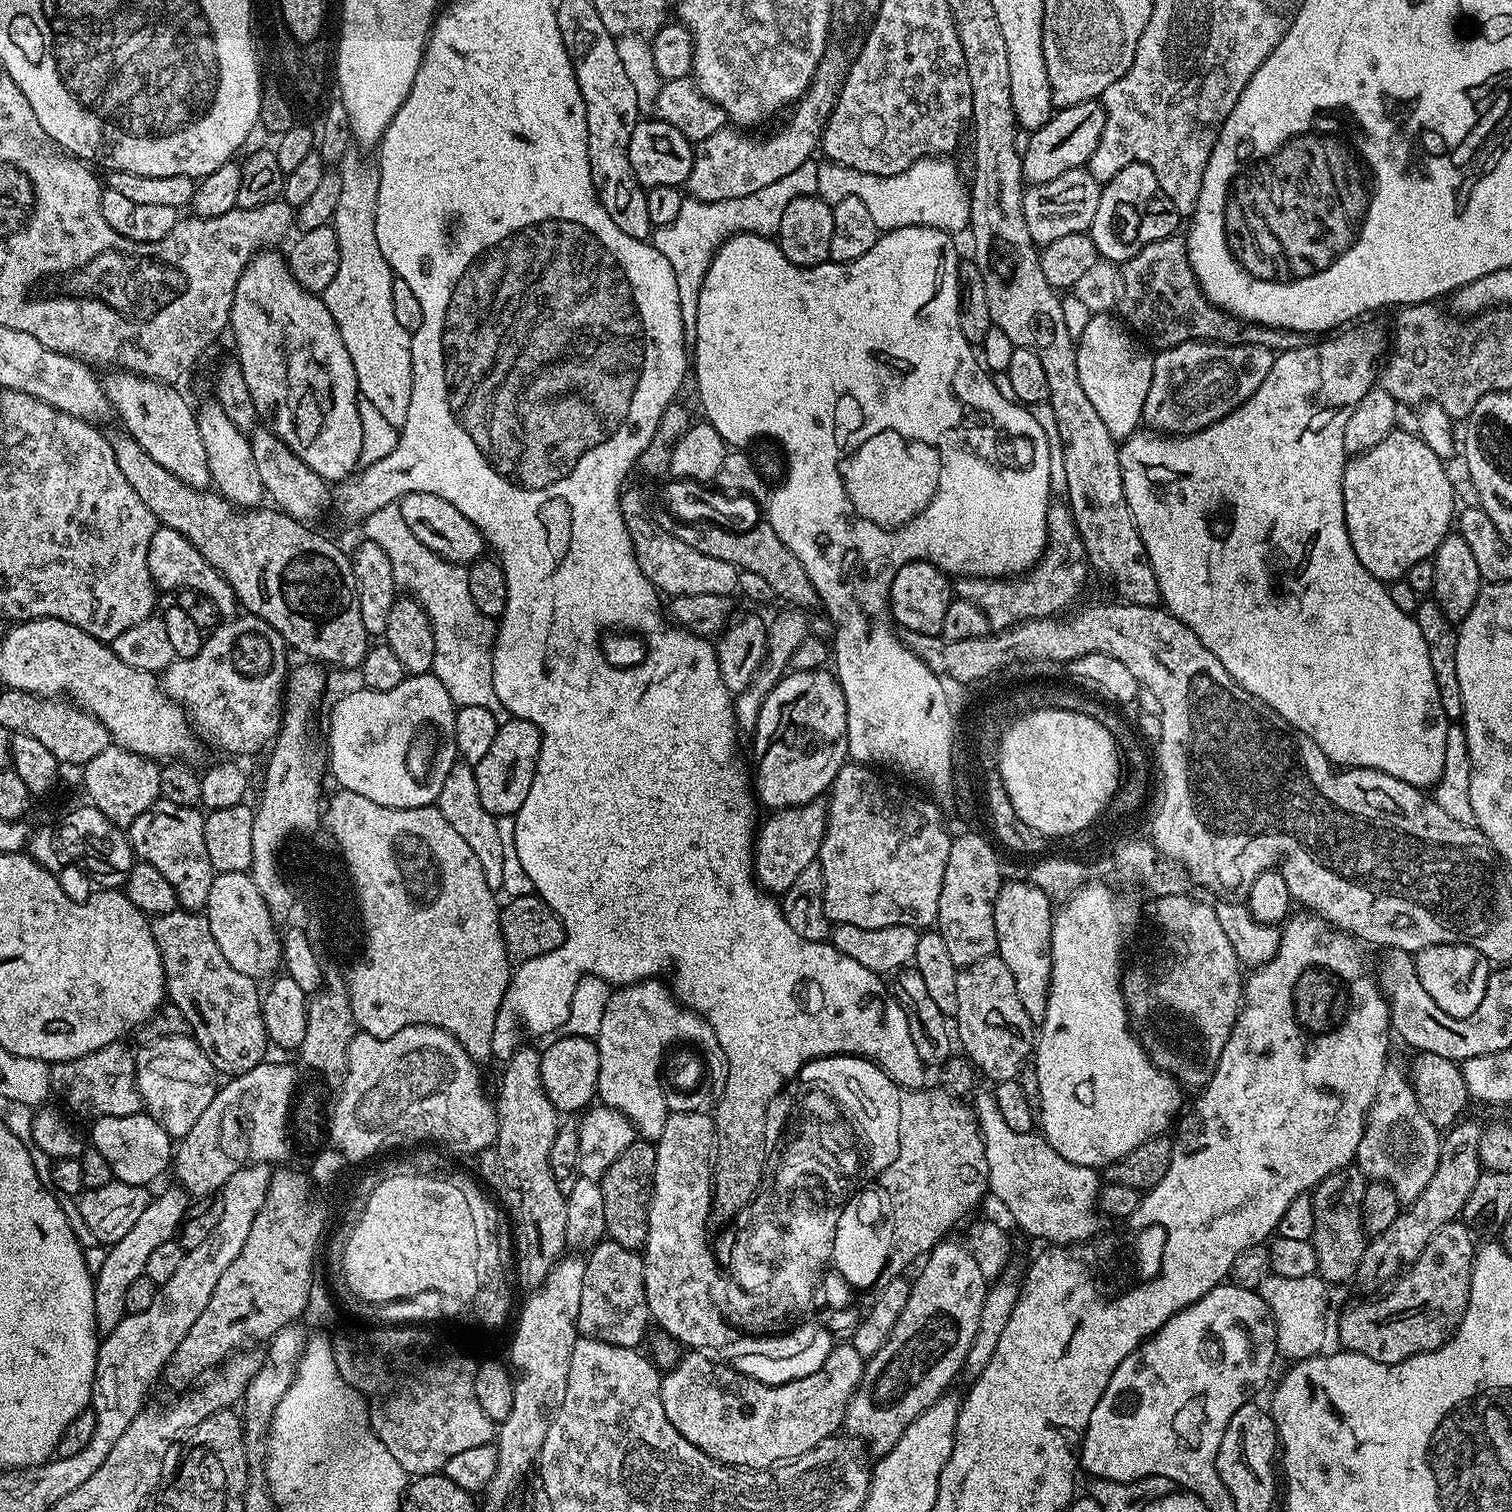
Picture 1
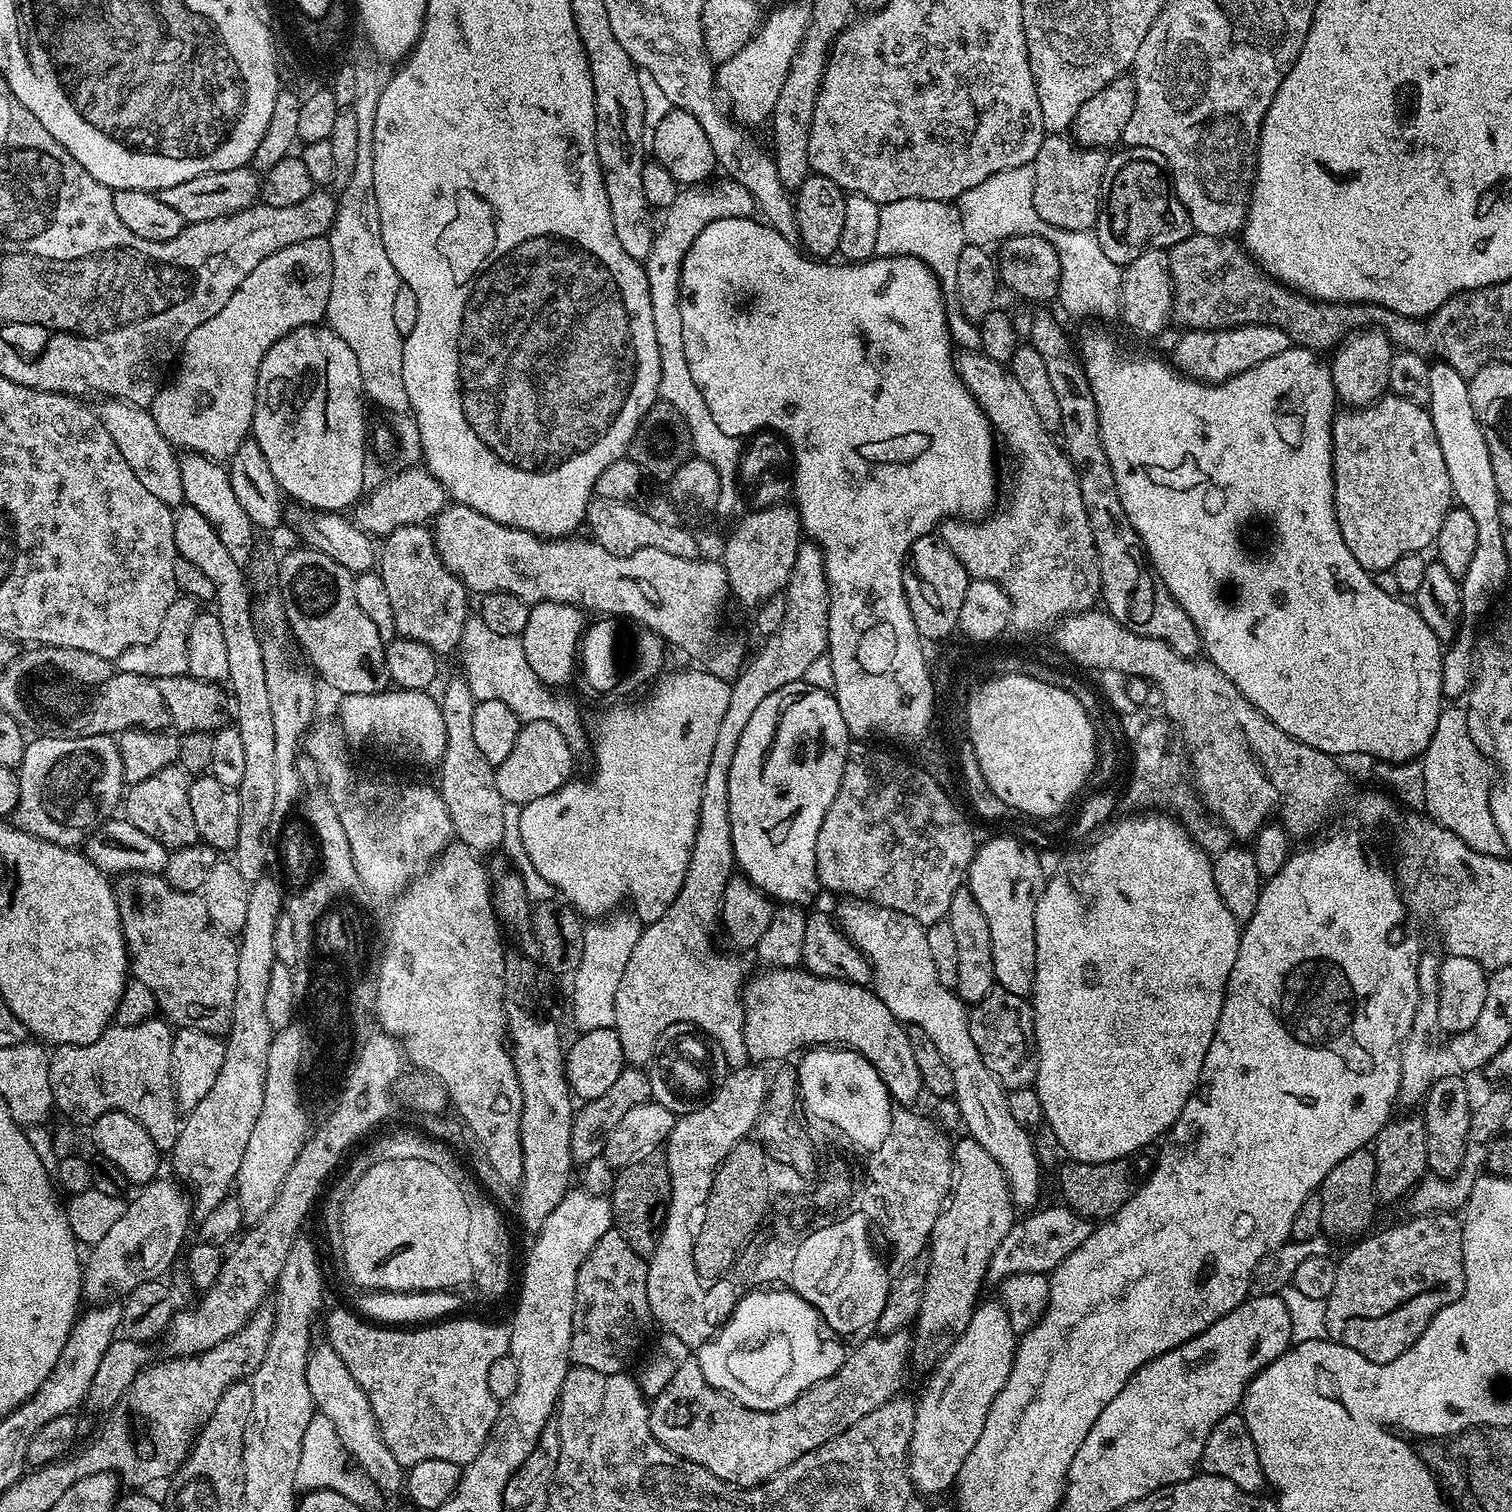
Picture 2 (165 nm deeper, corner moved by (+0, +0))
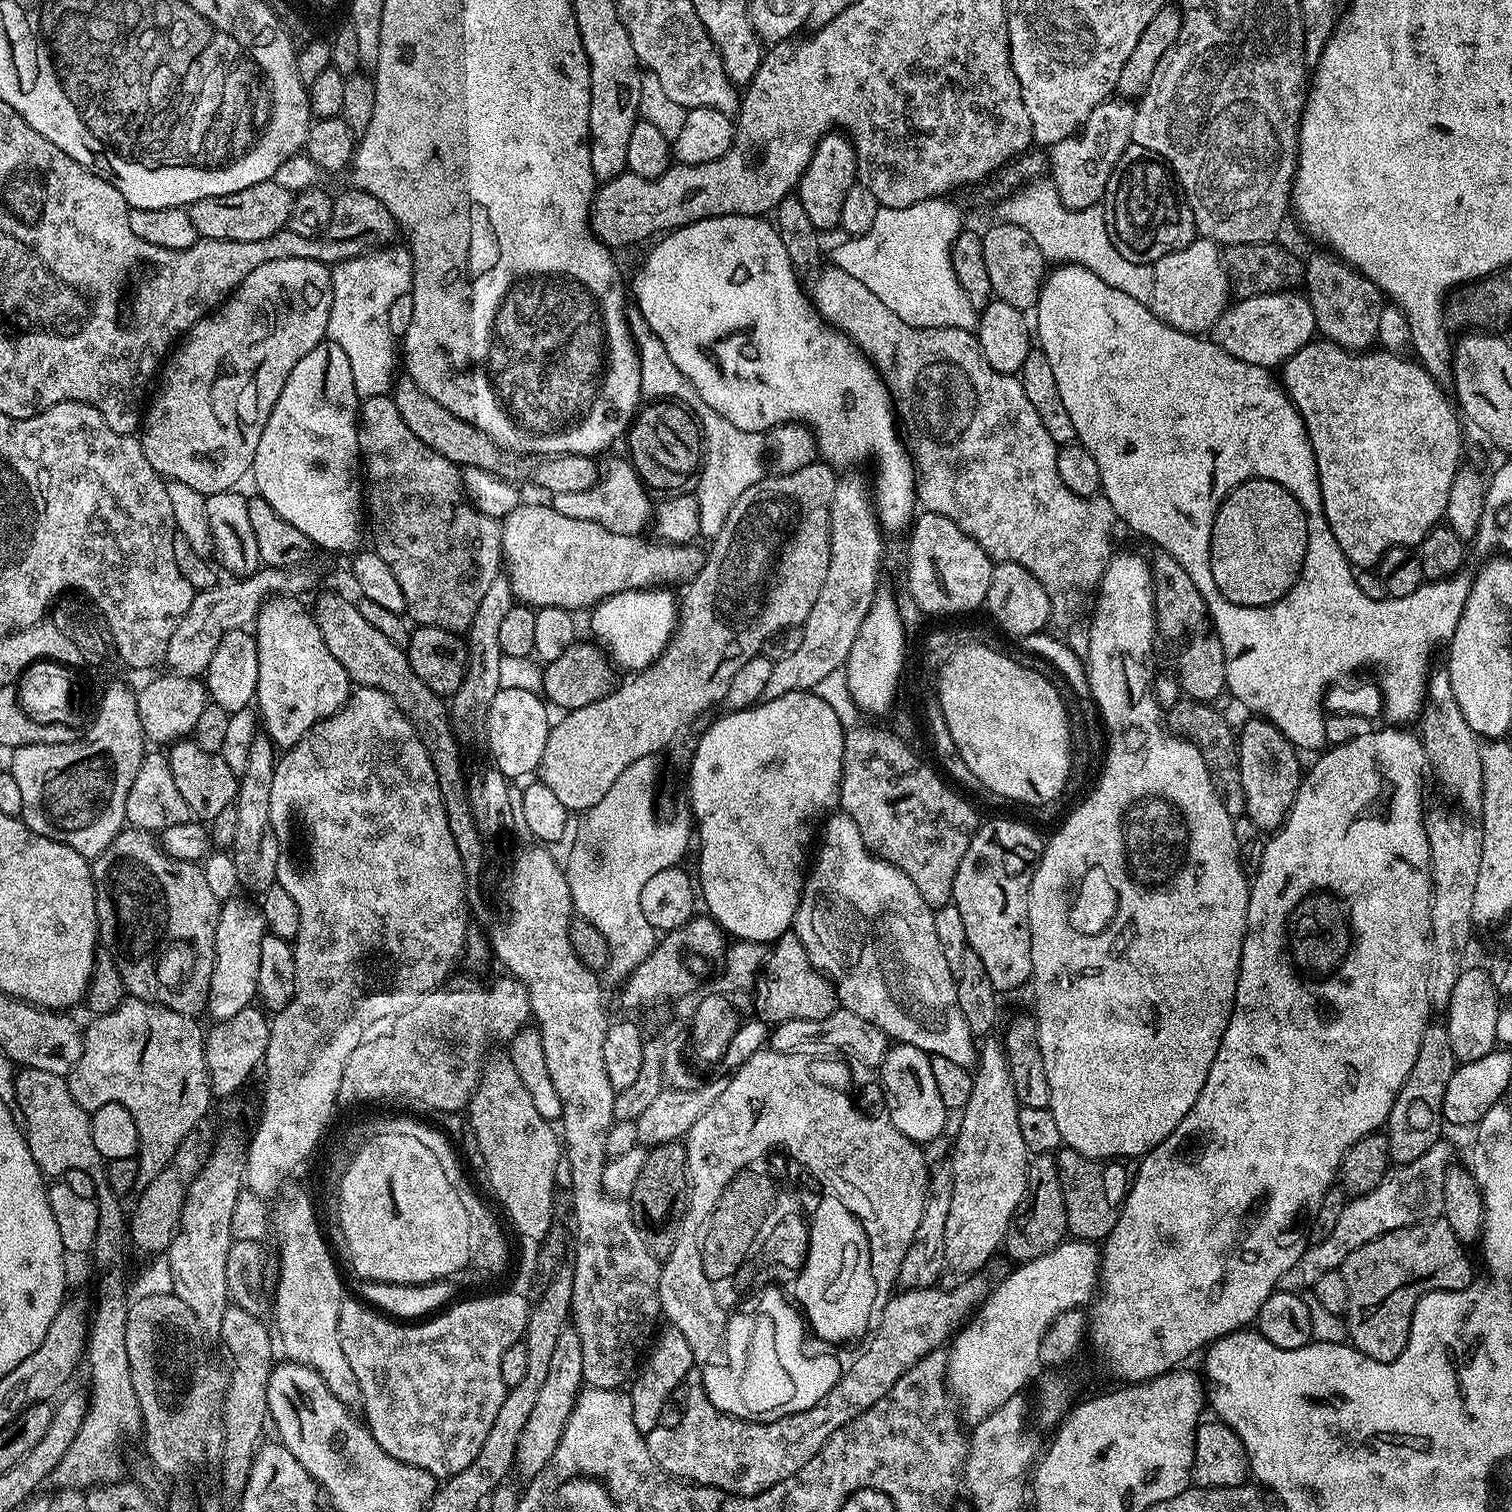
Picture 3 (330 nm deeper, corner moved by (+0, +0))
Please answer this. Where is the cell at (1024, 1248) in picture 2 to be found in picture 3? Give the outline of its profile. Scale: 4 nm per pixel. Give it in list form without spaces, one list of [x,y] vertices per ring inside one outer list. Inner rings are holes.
[[[980,1274],[969,1275],[961,1279],[964,1281],[949,1292],[944,1286],[933,1286],[900,1290],[897,1291],[897,1296],[889,1295],[870,1335],[863,1341],[864,1349],[853,1358],[852,1365],[847,1365],[846,1371],[833,1389],[817,1405],[809,1409],[778,1418],[777,1421],[756,1423],[740,1420],[716,1409],[708,1401],[703,1388],[695,1386],[689,1390],[688,1397],[684,1400],[684,1417],[669,1428],[656,1427],[646,1436],[654,1462],[668,1475],[675,1476],[681,1481],[706,1488],[720,1488],[723,1492],[730,1492],[734,1496],[757,1496],[770,1486],[790,1478],[795,1472],[802,1470],[802,1466],[806,1466],[806,1462],[810,1462],[810,1458],[814,1458],[814,1454],[818,1454],[818,1450],[822,1450],[822,1446],[826,1446],[829,1438],[838,1430],[842,1430],[842,1426],[846,1426],[854,1418],[858,1418],[858,1414],[870,1410],[870,1406],[878,1403],[890,1390],[890,1386],[894,1386],[894,1382],[898,1382],[898,1378],[902,1378],[902,1374],[910,1370],[910,1366],[926,1358],[926,1354],[943,1349],[949,1343],[953,1333],[984,1303],[990,1291],[990,1284],[982,1277]]]

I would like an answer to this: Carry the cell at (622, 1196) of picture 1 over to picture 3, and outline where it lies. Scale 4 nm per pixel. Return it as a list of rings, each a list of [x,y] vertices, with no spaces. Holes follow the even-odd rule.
[[[683,1143],[655,1145],[648,1152],[646,1162],[634,1182],[632,1195],[627,1197],[634,1226],[638,1226],[638,1234],[642,1234],[642,1242],[646,1242],[646,1250],[650,1250],[650,1254],[654,1254],[654,1258],[661,1262],[670,1258],[670,1250],[674,1250],[678,1213],[681,1211],[688,1187],[687,1171],[686,1150]]]

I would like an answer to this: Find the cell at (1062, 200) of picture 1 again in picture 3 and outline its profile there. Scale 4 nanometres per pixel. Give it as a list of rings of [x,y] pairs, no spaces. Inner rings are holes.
[[[1109,98],[1090,110],[1086,122],[1077,132],[1051,145],[1046,156],[1050,165],[1050,182],[1058,190],[1067,208],[1092,208],[1103,201],[1110,174],[1132,143],[1135,117],[1136,109],[1127,99]]]

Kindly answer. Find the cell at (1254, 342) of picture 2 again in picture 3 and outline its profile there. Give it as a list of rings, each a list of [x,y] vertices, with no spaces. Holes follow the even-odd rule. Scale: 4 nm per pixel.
[[[1296,290],[1258,294],[1245,300],[1237,299],[1224,309],[1223,315],[1210,333],[1214,343],[1222,350],[1226,350],[1226,354],[1247,364],[1262,366],[1269,370],[1279,369],[1316,335],[1314,310],[1307,295]]]

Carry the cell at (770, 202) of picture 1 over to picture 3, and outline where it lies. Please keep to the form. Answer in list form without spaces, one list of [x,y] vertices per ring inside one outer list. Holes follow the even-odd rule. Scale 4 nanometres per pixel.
[[[638,314],[630,320],[632,339],[636,342],[636,353],[640,359],[640,395],[651,398],[656,402],[679,402],[696,417],[696,423],[700,425],[702,437],[702,463],[700,475],[694,485],[694,495],[698,504],[698,526],[700,536],[714,538],[722,530],[734,502],[763,480],[766,475],[766,440],[759,432],[750,430],[738,430],[734,422],[726,422],[722,414],[710,410],[706,402],[694,390],[694,386],[687,380],[678,366],[670,362],[670,354],[666,354],[666,348],[650,330],[648,323]]]

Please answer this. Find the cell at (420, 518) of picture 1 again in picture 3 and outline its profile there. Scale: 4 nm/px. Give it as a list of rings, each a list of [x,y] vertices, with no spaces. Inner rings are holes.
[[[521,502],[516,509],[510,511],[504,519],[500,520],[500,534],[502,540],[502,564],[506,569],[506,575],[508,581],[510,582],[510,586],[512,587],[513,597],[521,604],[527,604],[529,608],[533,610],[547,610],[550,608],[558,608],[561,610],[567,610],[567,608],[585,608],[585,610],[591,609],[593,606],[600,603],[601,600],[605,600],[607,596],[613,596],[614,594],[618,594],[619,592],[628,592],[631,588],[647,588],[649,586],[659,585],[661,582],[668,582],[664,580],[681,580],[681,582],[687,582],[695,578],[698,574],[698,570],[702,570],[702,566],[704,565],[704,557],[706,555],[705,549],[702,547],[696,548],[697,545],[695,543],[691,544],[670,544],[667,542],[655,542],[656,544],[651,544],[648,540],[640,540],[644,538],[637,538],[636,536],[627,536],[626,534],[614,534],[614,530],[606,530],[606,526],[598,526],[598,522],[582,522],[582,518],[566,518],[566,514],[558,514],[558,510],[554,510],[552,508],[551,503],[544,502],[544,504],[527,504],[527,502]]]

